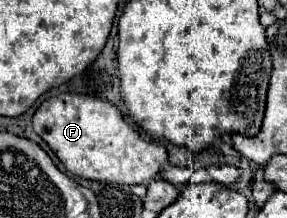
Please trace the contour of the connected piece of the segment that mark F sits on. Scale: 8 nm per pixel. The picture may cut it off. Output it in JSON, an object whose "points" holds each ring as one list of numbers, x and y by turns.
{"points":[[60,93,40,103,32,119,34,131,50,145,66,171,90,179,120,185,148,185,156,179,168,153,162,145,146,141,124,119,118,107,108,101,78,93]]}

